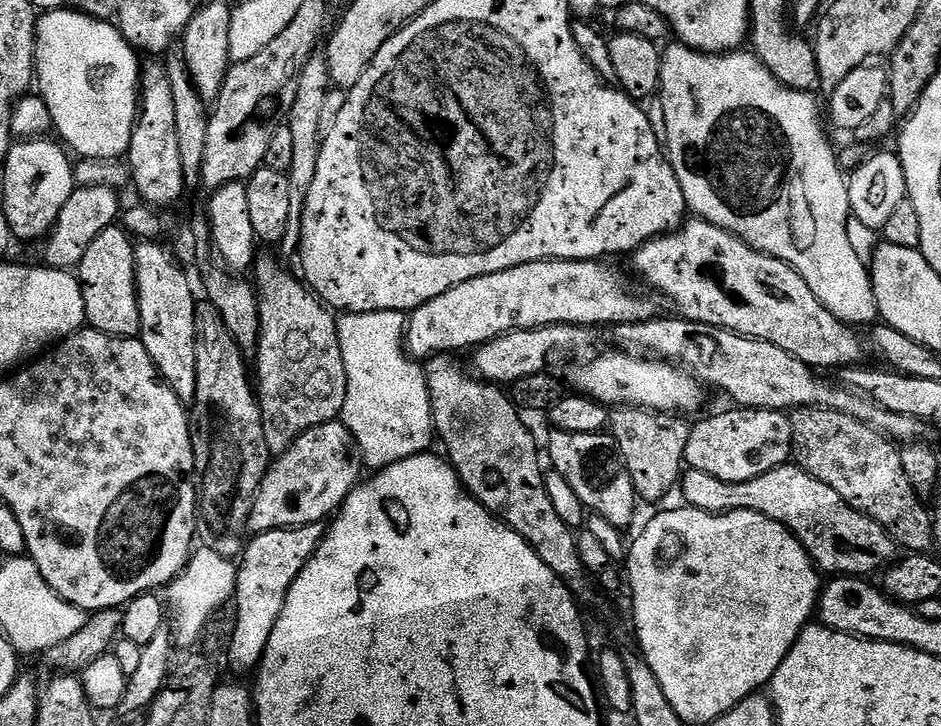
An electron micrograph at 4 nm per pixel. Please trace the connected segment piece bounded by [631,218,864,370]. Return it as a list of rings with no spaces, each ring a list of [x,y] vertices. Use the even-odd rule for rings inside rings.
[[[685,219],[675,232],[647,240],[631,260],[637,274],[654,291],[676,303],[683,319],[774,342],[786,354],[794,354],[817,370],[843,370],[863,361],[859,331],[834,318],[789,264],[754,250],[709,220]]]

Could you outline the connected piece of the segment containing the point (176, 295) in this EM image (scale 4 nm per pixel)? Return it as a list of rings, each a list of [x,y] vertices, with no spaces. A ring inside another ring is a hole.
[[[140,242],[136,244],[136,253],[134,254],[134,266],[136,267],[136,293],[138,294],[138,312],[140,314],[140,335],[139,340],[146,346],[146,354],[150,354],[150,358],[154,362],[154,366],[163,376],[164,381],[170,386],[170,390],[174,390],[174,394],[178,394],[178,398],[185,406],[191,405],[196,399],[196,383],[198,382],[198,366],[196,365],[196,309],[198,307],[198,297],[192,293],[192,284],[188,281],[188,276],[184,273],[182,265],[176,261],[176,256],[168,248],[163,248],[160,242]]]

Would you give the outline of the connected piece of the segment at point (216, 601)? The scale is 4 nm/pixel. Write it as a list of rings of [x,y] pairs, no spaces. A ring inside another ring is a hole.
[[[200,546],[188,557],[188,565],[183,572],[167,585],[166,604],[176,611],[176,621],[171,621],[170,631],[177,649],[192,648],[200,640],[200,635],[208,628],[212,615],[219,608],[229,607],[236,594],[237,565],[229,557]]]

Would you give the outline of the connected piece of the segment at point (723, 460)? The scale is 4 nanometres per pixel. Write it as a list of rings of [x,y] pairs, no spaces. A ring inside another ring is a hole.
[[[739,406],[731,410],[733,412],[720,412],[717,416],[708,416],[689,427],[684,463],[691,471],[714,474],[714,478],[722,478],[722,482],[750,482],[750,478],[758,478],[770,470],[781,468],[793,459],[792,422],[784,412]]]

